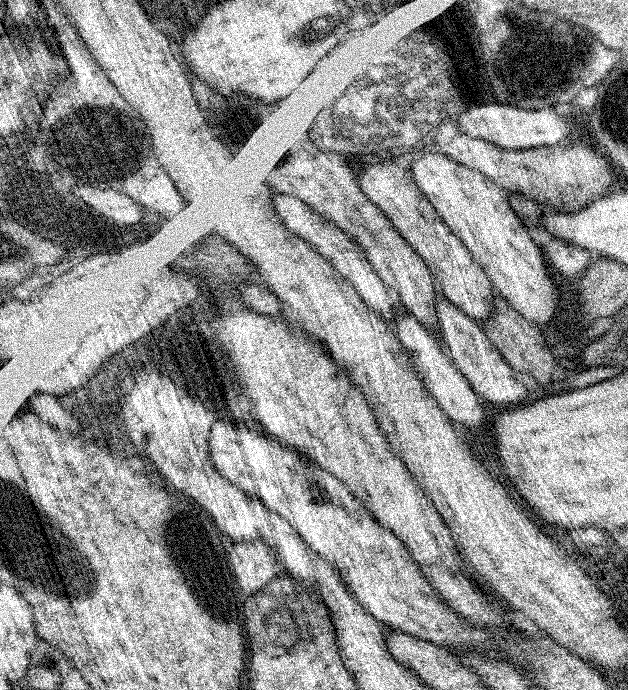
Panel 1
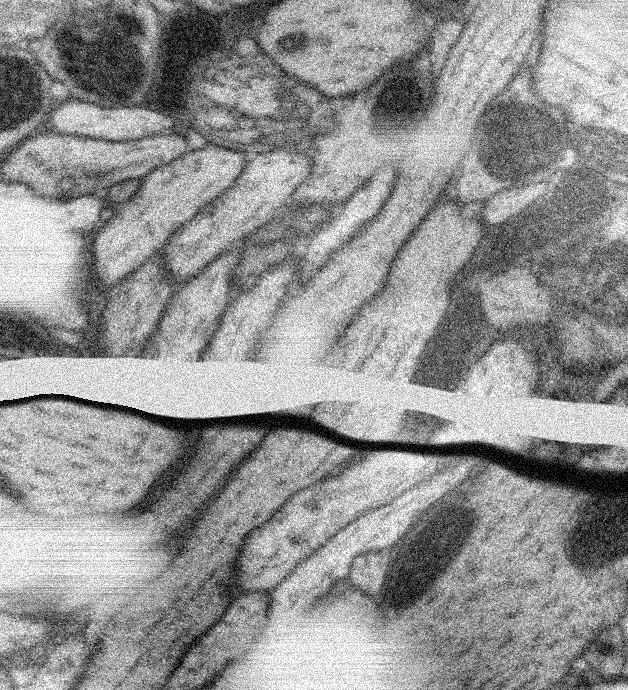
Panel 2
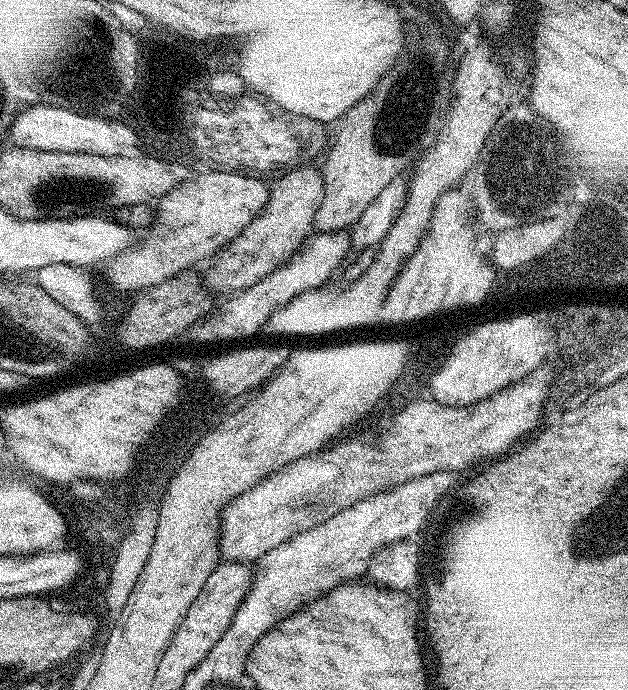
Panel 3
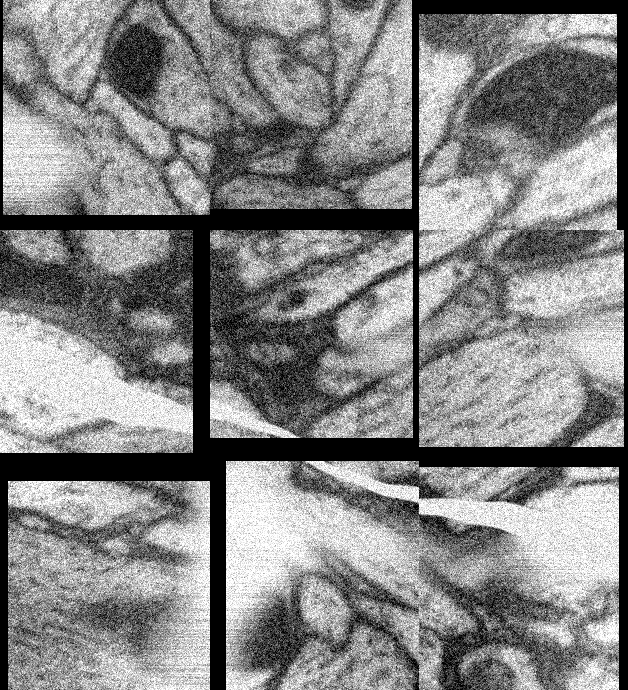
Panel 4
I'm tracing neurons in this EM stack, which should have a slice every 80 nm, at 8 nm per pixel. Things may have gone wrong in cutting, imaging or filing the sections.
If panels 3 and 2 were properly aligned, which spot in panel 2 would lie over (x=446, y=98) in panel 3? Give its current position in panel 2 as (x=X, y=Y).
(x=441, y=84)

